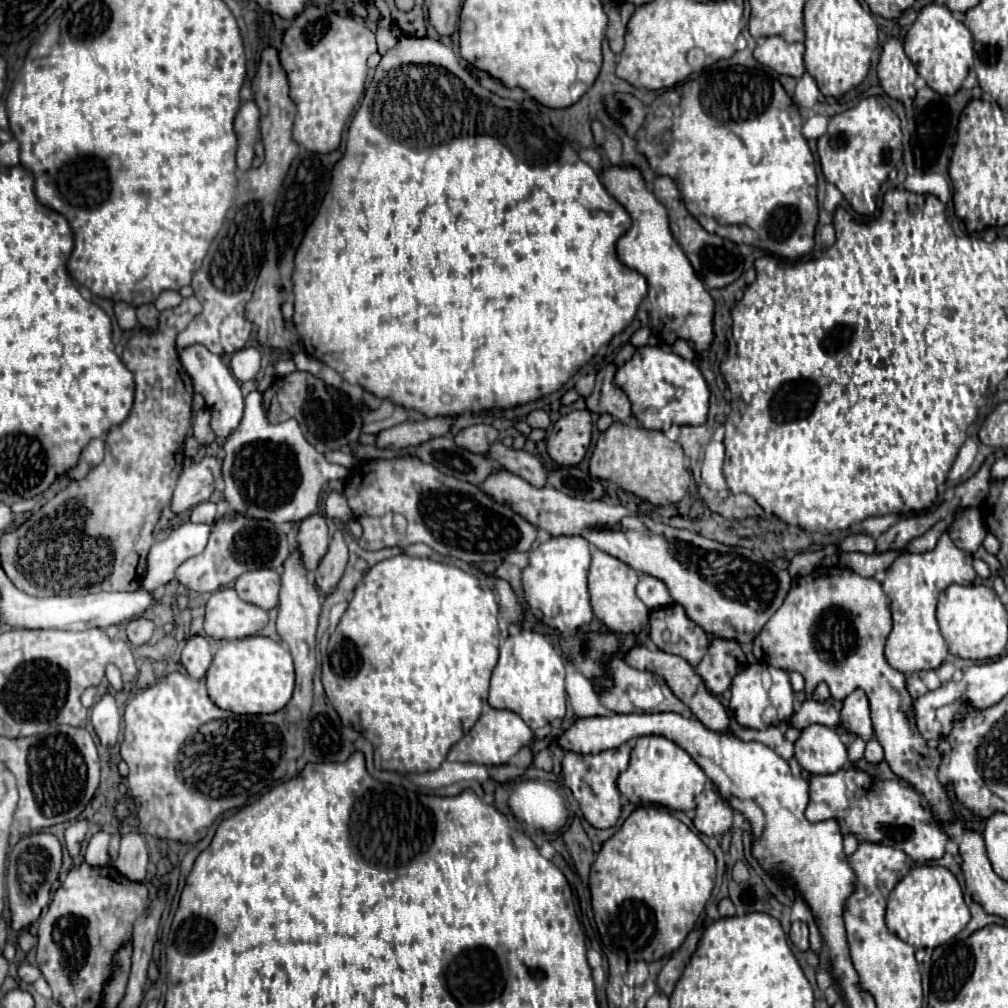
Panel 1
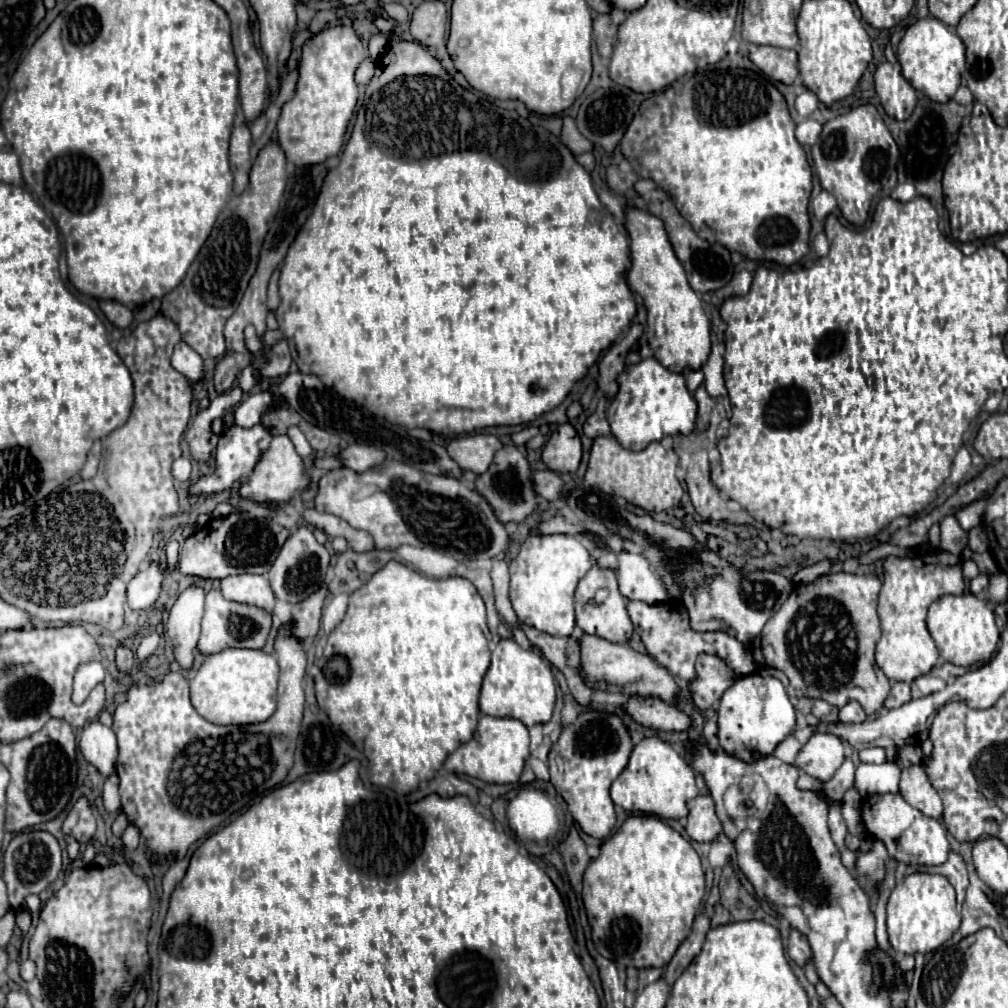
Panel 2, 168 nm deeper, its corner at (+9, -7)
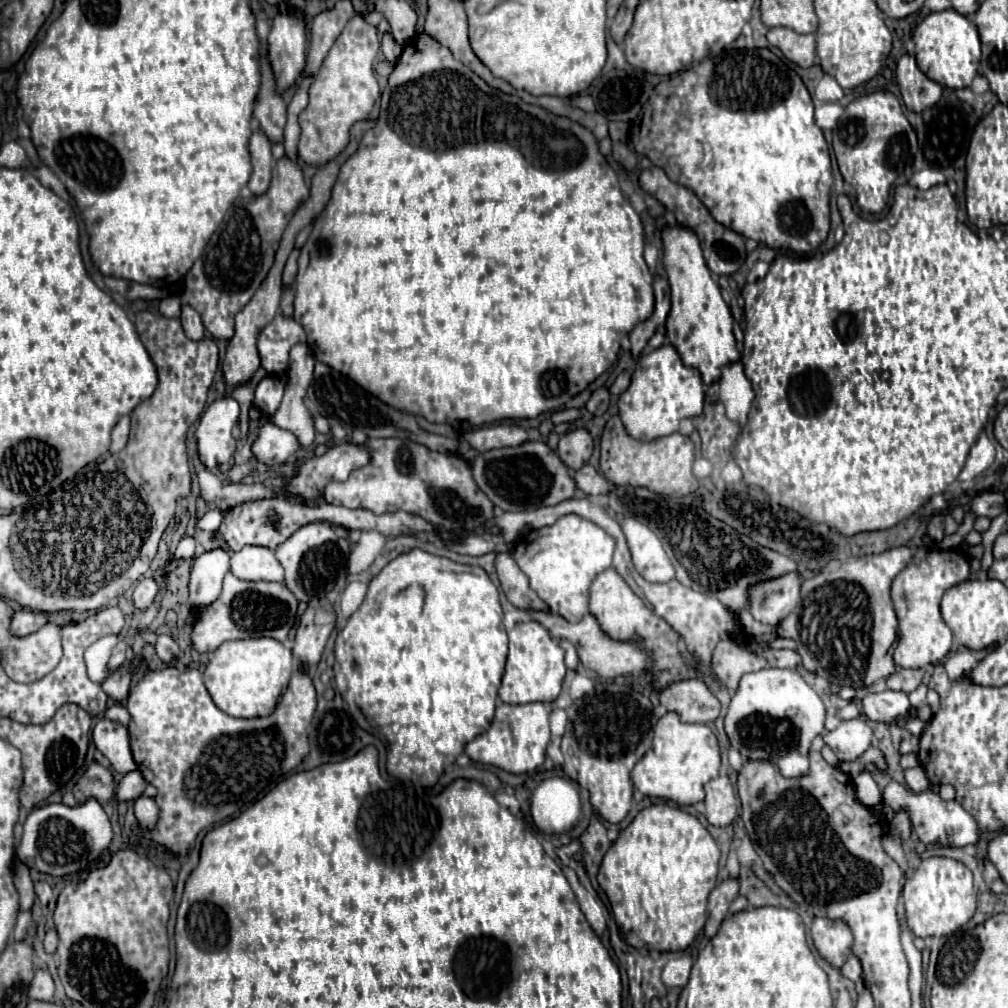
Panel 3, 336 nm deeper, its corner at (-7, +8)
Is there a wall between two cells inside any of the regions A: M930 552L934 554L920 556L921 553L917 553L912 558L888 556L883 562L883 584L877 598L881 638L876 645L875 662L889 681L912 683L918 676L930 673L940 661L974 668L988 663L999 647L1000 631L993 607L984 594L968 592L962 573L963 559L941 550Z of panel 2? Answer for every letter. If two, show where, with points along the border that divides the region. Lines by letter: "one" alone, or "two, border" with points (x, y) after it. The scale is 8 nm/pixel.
A: two, border (967, 592), (941, 595), (929, 605), (926, 611), (925, 626), (937, 649), (940, 660)

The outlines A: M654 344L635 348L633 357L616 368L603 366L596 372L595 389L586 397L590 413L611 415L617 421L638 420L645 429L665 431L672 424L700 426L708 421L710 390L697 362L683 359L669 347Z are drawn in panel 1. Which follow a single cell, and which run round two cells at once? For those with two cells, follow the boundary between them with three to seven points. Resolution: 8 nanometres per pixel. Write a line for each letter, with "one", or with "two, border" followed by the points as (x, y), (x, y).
A: two, border (616, 368), (612, 382), (624, 392), (634, 418)

